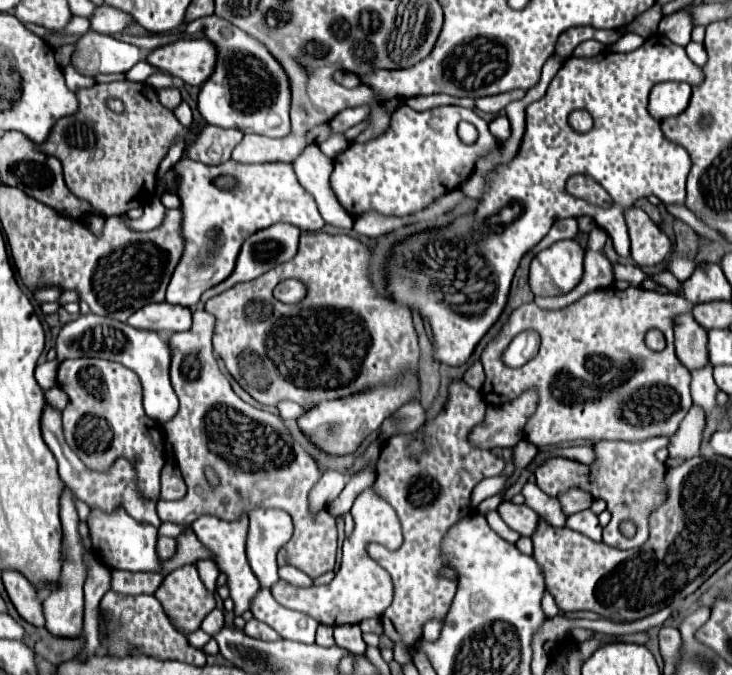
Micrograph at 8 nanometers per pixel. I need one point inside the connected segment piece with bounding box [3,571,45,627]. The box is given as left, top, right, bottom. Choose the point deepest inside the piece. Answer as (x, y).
(23, 596)

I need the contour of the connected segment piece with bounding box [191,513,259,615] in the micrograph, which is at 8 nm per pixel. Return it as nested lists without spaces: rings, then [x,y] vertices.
[[[243,513],[239,519],[235,521],[223,521],[217,517],[201,517],[197,519],[191,529],[195,531],[197,539],[203,543],[203,547],[211,553],[213,563],[217,565],[217,569],[221,573],[227,575],[227,587],[231,593],[231,599],[235,601],[235,615],[241,615],[243,611],[249,609],[249,603],[253,599],[253,595],[257,595],[259,591],[259,581],[255,577],[255,573],[249,567],[249,561],[245,557],[245,539],[247,539],[247,527],[249,527],[249,519]]]

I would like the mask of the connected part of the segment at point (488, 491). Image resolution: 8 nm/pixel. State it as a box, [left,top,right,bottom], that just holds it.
[471,475,507,507]

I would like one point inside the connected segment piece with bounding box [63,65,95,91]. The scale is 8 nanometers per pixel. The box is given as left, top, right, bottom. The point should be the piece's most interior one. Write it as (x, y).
(75, 80)

